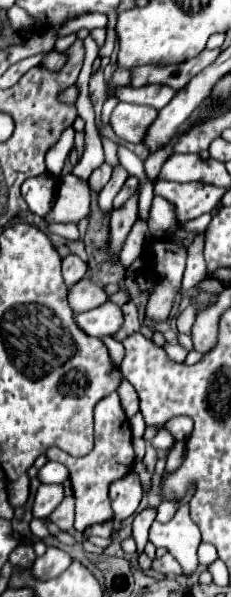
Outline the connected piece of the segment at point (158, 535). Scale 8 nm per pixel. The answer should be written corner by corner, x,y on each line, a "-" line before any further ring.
188,503
178,508
170,522
152,522
150,542
154,546
164,546
180,562
184,576
190,576
198,568
196,550
200,544
200,530
190,518

